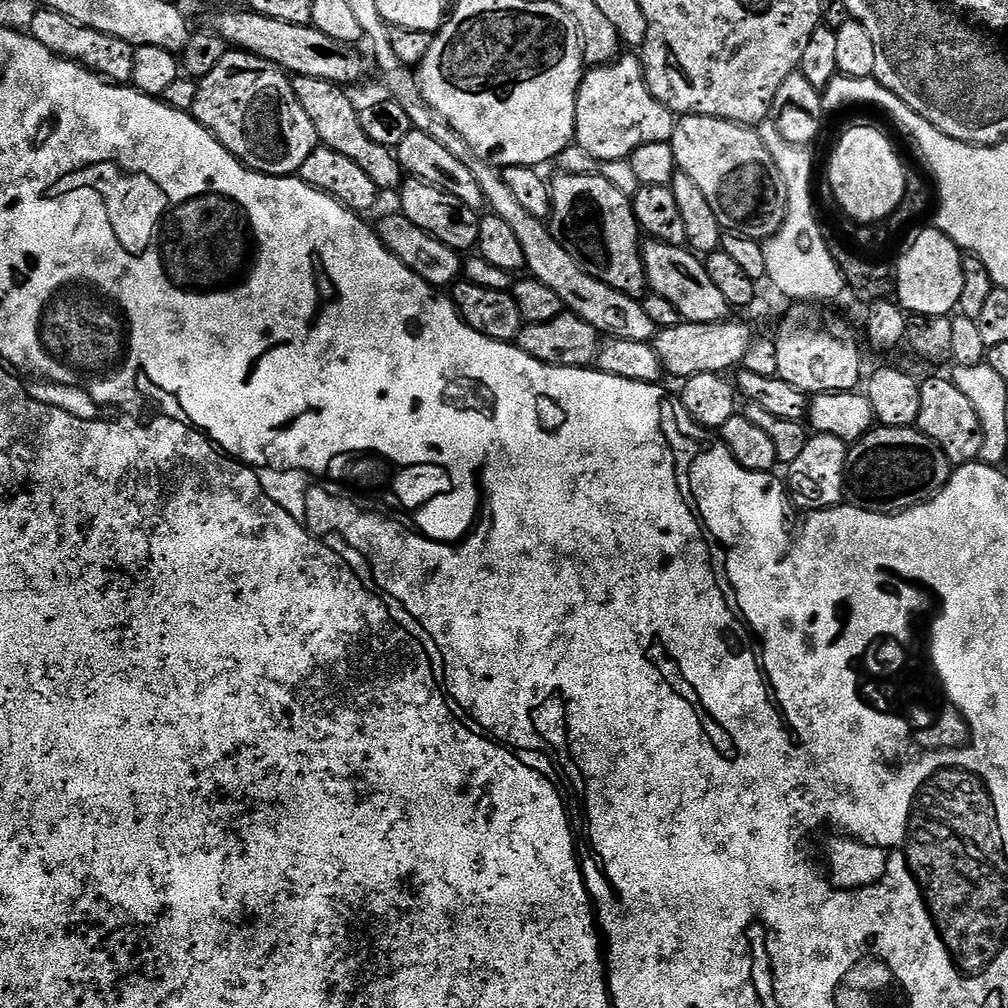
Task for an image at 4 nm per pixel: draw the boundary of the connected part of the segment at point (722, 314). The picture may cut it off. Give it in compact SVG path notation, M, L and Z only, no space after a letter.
M649 239L643 245L644 269L648 275L648 287L655 295L666 298L679 310L681 317L689 324L718 322L730 316L730 305L722 298L718 286L714 286L710 274L706 274L704 261L687 247L675 248L661 240Z

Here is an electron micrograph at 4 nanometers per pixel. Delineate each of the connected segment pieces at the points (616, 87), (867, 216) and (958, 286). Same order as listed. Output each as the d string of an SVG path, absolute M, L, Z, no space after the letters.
M621 54L611 64L592 66L580 79L580 89L576 95L576 134L575 147L586 150L590 158L595 160L627 160L638 150L638 146L646 146L646 142L669 142L676 129L677 117L654 94L650 94L650 86L644 77L644 65L636 54Z
M852 128L836 144L828 160L828 184L840 208L857 225L885 220L904 200L906 167L896 148L876 128Z
M935 226L928 227L915 233L914 239L903 249L904 257L894 264L894 296L909 314L948 316L957 311L962 298L964 256L945 232Z

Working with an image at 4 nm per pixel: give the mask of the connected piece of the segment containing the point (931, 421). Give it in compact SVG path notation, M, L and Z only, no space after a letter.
M932 376L928 381L925 379L920 389L922 410L915 427L936 443L954 466L977 463L982 454L982 422L978 422L978 414L970 403L970 398L966 398L966 394L954 386L952 379L944 377L943 380L940 376Z

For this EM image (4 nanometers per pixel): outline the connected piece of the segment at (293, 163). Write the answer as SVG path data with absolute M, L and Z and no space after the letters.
M229 50L222 62L218 62L218 66L210 70L210 74L198 81L196 89L198 98L194 98L190 115L250 170L267 176L295 176L299 173L302 162L306 162L306 158L310 158L310 154L318 147L314 122L310 122L310 114L302 110L292 89L291 79L261 56Z

